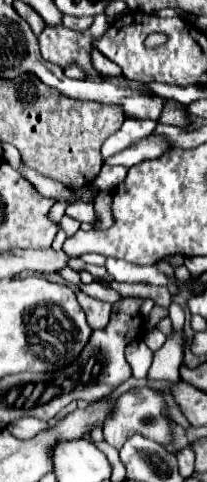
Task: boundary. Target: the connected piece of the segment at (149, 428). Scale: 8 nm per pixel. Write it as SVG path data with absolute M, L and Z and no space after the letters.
M147 386L131 388L131 390L123 392L115 400L113 412L105 418L105 424L103 424L103 438L105 438L105 442L109 442L115 448L121 448L125 444L125 440L137 432L141 432L145 438L151 438L159 444L171 442L169 420L165 416L165 402L157 390L151 390Z

